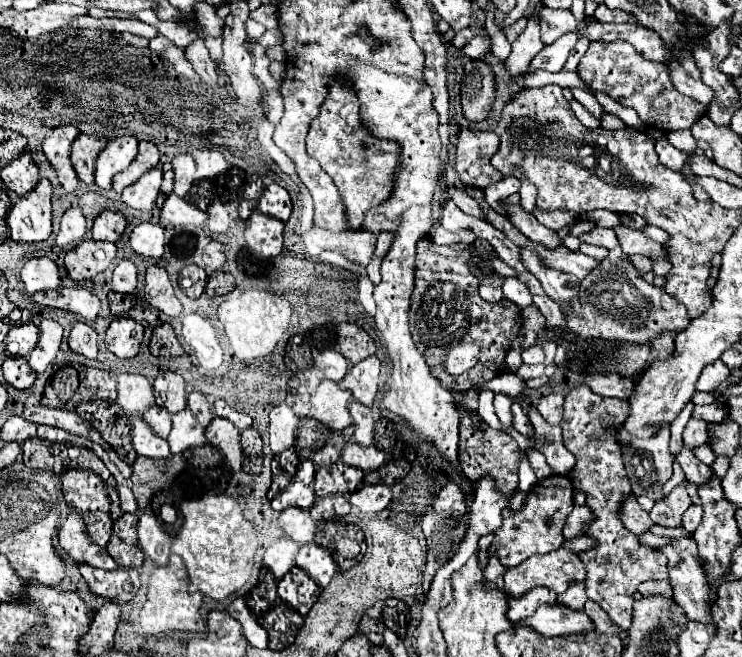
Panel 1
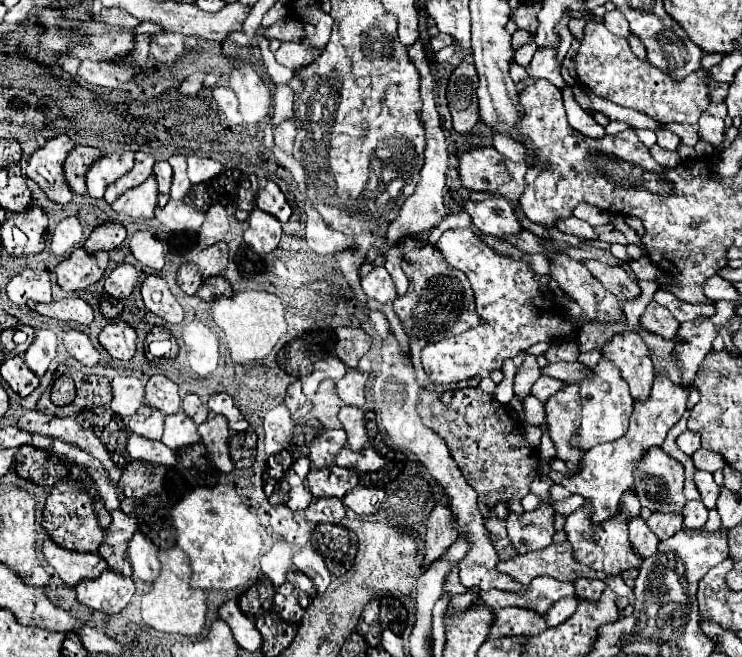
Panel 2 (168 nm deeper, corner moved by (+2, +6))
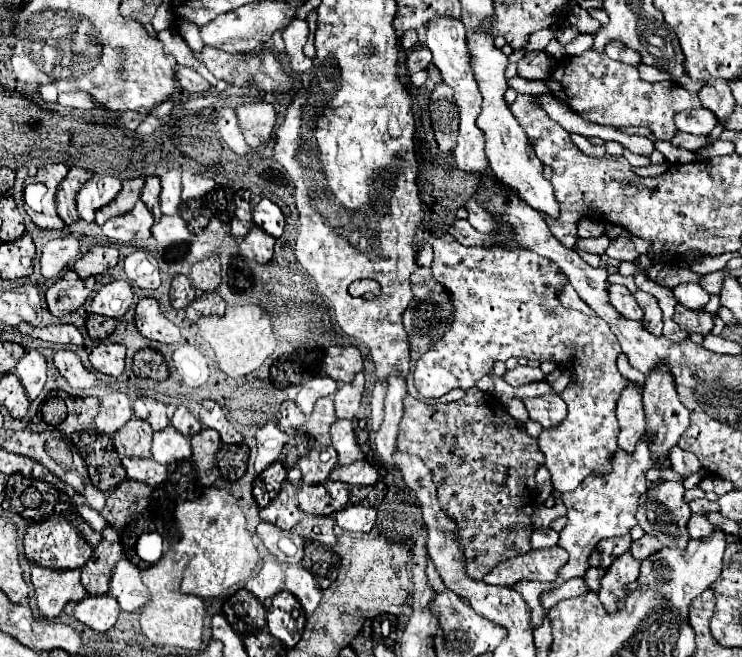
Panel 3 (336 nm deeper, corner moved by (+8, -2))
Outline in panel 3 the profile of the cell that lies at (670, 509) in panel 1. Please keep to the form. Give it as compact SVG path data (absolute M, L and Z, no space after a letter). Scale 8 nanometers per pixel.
M644 535L640 541L634 541L632 543L632 549L630 549L630 555L636 559L636 561L644 561L646 557L650 557L652 553L660 551L662 545L658 543L658 539L650 539L650 535Z

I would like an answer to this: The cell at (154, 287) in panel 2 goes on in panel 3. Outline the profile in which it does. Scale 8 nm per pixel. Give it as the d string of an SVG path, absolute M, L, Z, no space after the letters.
M152 297L138 301L134 321L136 321L136 329L146 339L166 345L174 345L180 341L180 329L160 313L158 303Z

